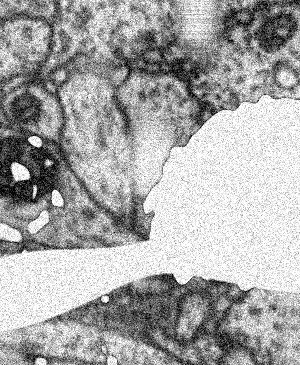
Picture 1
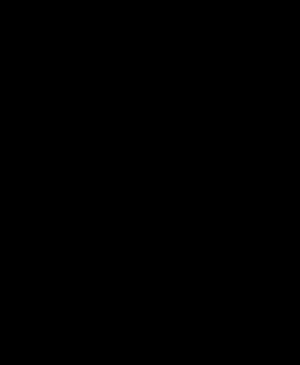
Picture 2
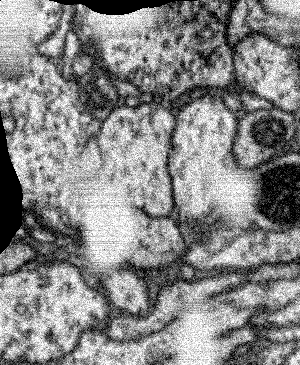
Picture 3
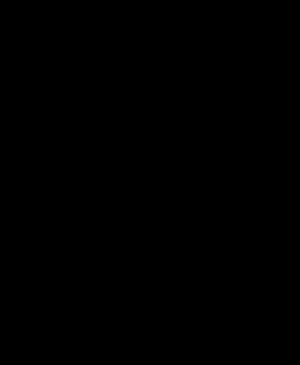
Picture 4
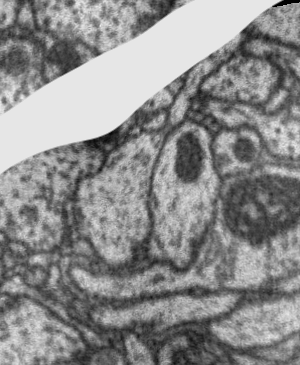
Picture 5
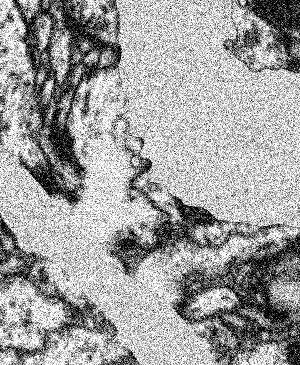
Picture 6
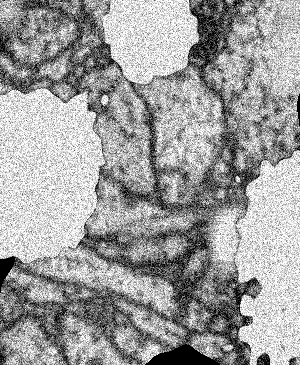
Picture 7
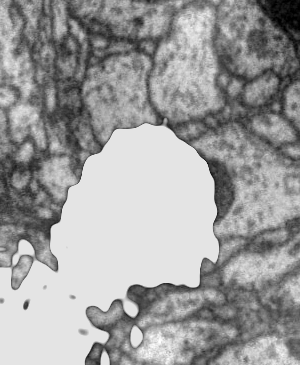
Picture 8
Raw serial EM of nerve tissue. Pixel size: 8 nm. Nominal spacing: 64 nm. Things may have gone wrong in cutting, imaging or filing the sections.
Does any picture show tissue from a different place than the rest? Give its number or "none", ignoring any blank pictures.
none

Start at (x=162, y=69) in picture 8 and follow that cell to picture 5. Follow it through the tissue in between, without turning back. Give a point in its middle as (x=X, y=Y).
(x=182, y=182)

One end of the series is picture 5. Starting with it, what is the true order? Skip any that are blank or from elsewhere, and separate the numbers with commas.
5, 7, 1, 3, 6, 8

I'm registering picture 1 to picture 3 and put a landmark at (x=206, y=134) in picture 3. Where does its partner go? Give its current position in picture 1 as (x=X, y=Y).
(x=89, y=110)

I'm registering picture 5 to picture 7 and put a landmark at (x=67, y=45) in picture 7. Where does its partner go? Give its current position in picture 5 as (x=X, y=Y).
(x=216, y=93)

